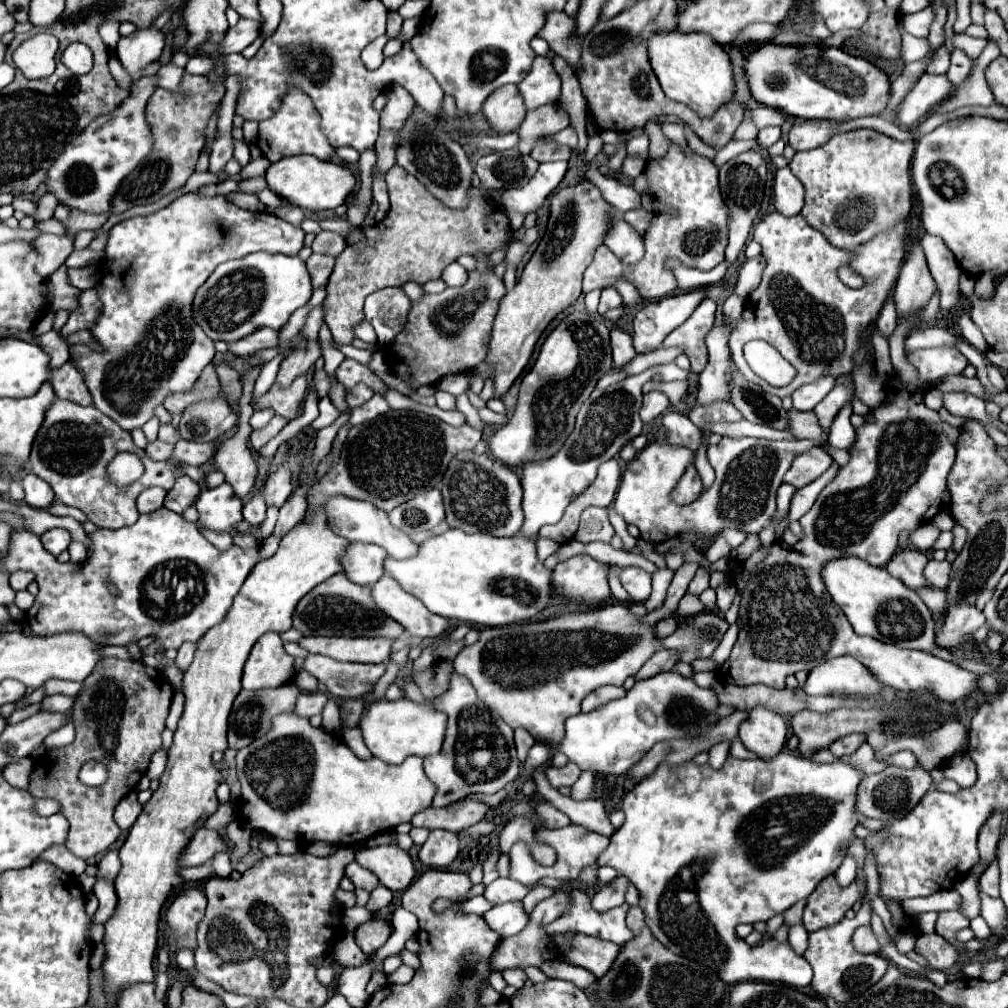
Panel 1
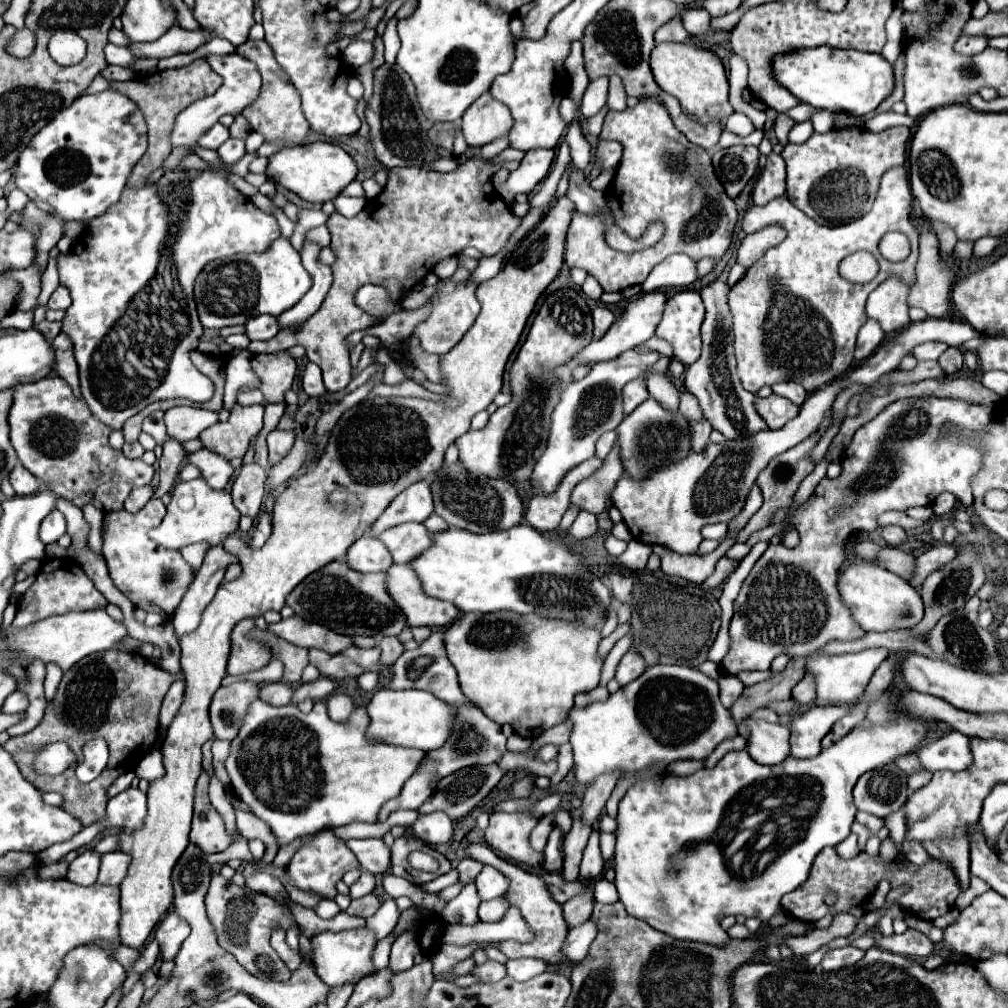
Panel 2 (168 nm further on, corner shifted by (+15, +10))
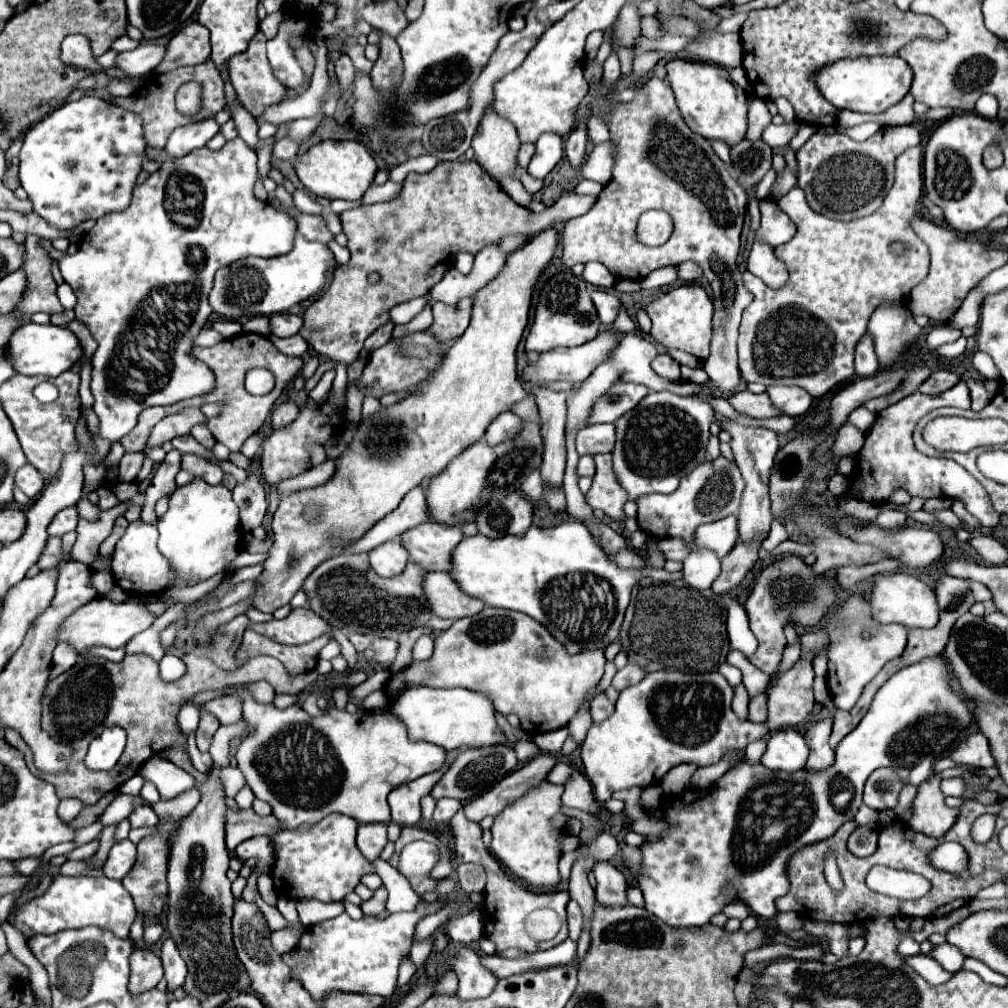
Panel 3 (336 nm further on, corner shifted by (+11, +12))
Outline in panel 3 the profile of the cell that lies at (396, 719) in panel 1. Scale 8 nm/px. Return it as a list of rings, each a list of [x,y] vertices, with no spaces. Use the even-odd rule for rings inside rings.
[[[412,687],[390,703],[388,711],[396,715],[408,729],[412,741],[428,741],[444,747],[446,751],[458,747],[484,747],[504,741],[504,733],[498,729],[494,719],[494,705],[482,693],[468,689],[432,689]]]

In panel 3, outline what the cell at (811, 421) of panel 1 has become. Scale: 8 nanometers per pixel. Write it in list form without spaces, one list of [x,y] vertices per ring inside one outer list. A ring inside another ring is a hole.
[[[748,389],[744,391],[738,391],[734,395],[728,397],[730,405],[748,415],[748,417],[756,417],[756,419],[772,419],[772,417],[780,417],[782,411],[776,411],[776,407],[772,407],[772,401],[768,399],[766,393],[760,393],[760,395],[754,395],[750,393]]]

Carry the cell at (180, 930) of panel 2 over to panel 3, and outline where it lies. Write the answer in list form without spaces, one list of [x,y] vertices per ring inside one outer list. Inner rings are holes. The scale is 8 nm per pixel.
[[[166,939],[166,941],[164,941],[160,959],[162,959],[162,963],[164,963],[164,973],[166,973],[164,977],[166,977],[166,981],[168,981],[168,995],[170,995],[170,999],[174,999],[174,997],[172,997],[172,991],[174,991],[176,987],[180,987],[180,985],[184,983],[184,977],[186,977],[186,963],[184,963],[184,959],[180,957],[178,947],[176,947],[176,943],[174,943],[172,939]]]

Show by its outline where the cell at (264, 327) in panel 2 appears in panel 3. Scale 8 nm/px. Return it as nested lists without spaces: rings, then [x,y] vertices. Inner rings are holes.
[[[280,313],[270,317],[270,329],[276,337],[292,337],[302,327],[302,317],[294,313]]]

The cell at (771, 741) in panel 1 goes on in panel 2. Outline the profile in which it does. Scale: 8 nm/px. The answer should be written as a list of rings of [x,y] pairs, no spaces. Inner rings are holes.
[[[746,719],[750,727],[748,753],[762,765],[778,765],[790,757],[790,729],[786,725],[770,725],[766,721]]]

